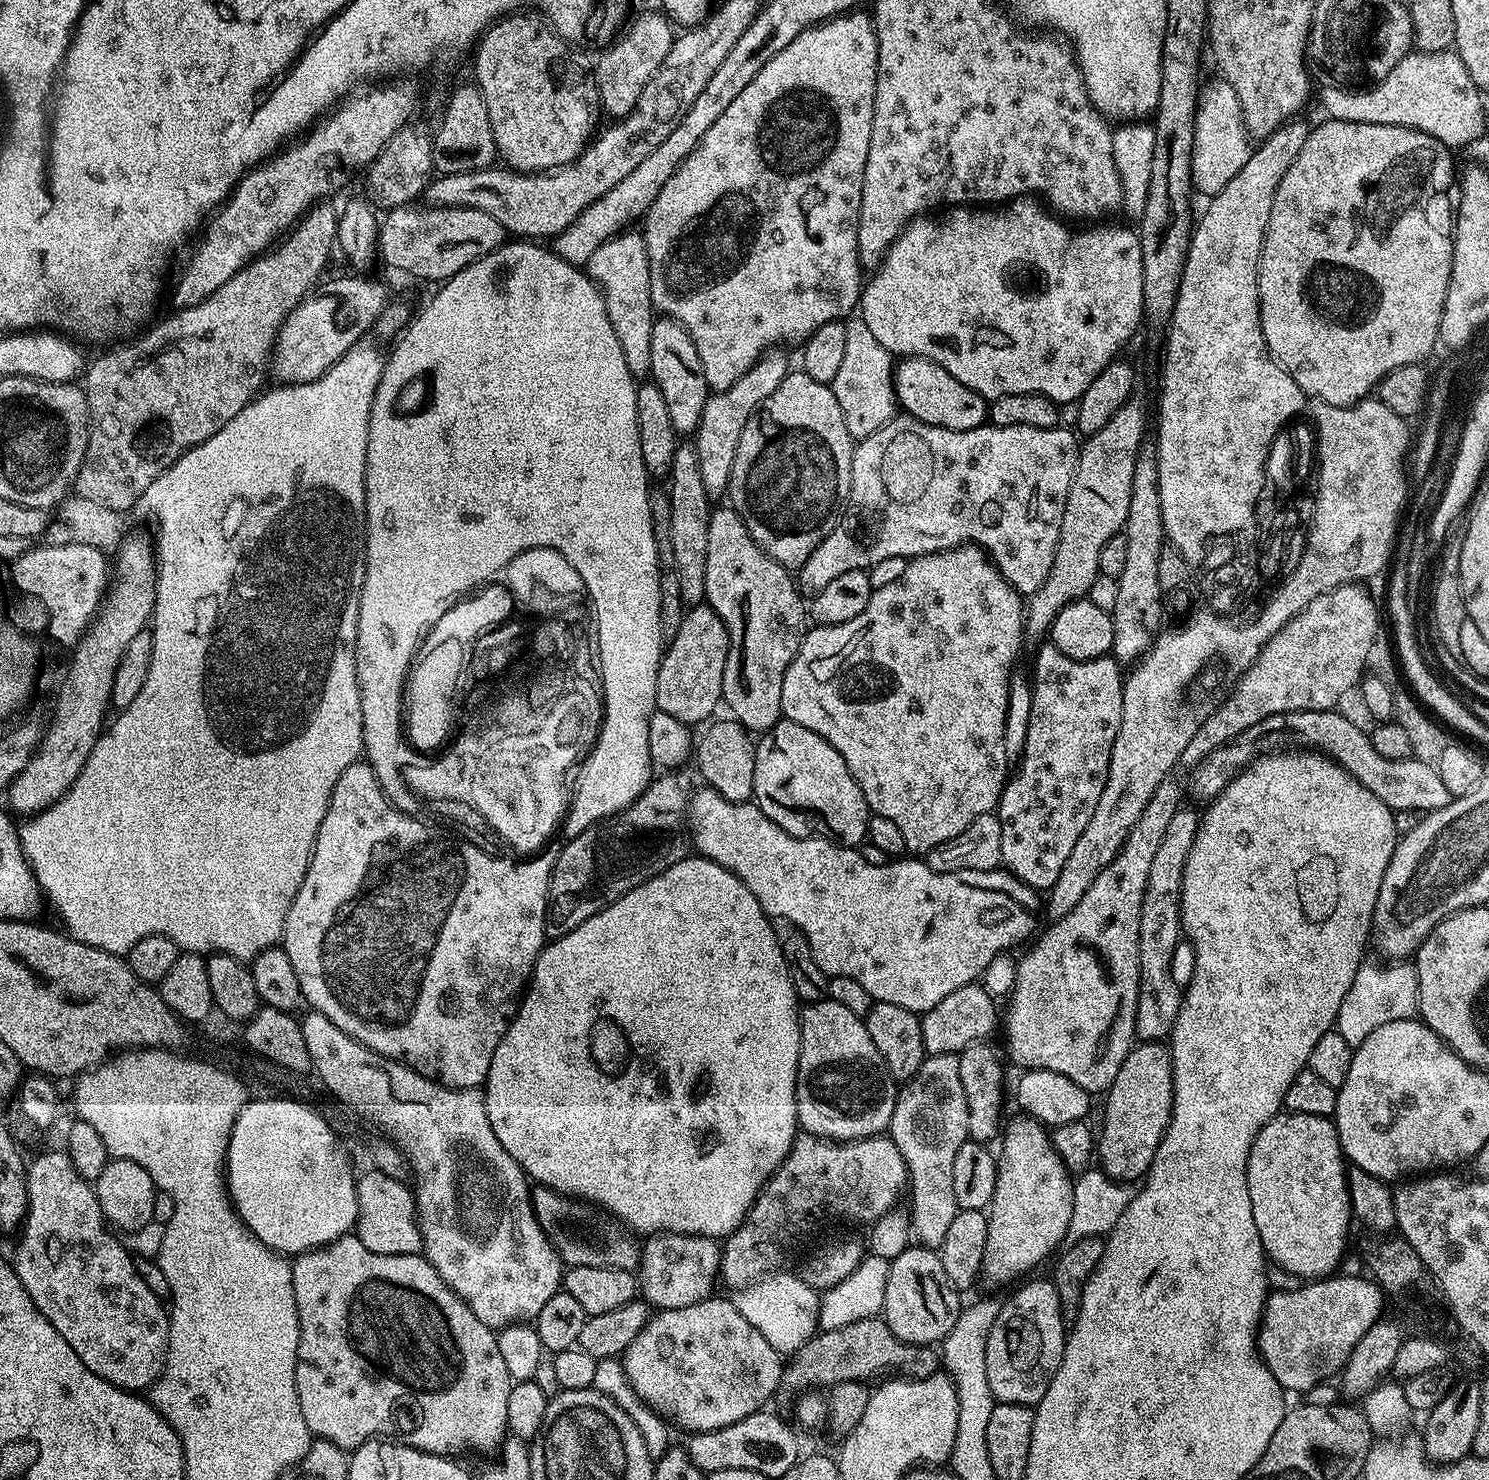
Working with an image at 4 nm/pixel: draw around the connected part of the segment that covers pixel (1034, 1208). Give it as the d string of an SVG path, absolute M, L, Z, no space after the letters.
M1020 1114L1017 1117L1017 1120L1007 1123L1002 1134L1004 1150L998 1156L996 1189L987 1213L988 1237L982 1276L992 1284L1008 1284L1011 1280L1019 1281L1027 1277L1031 1268L1038 1267L1048 1255L1051 1257L1067 1241L1070 1226L1073 1177L1056 1152L1049 1129L1030 1116Z

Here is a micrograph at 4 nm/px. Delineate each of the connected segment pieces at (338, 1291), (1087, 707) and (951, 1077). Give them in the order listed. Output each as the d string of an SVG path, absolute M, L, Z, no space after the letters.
M354 1234L338 1238L324 1248L316 1248L312 1252L303 1252L291 1261L292 1281L294 1282L294 1298L298 1306L300 1319L300 1345L296 1359L296 1389L298 1402L302 1406L302 1418L306 1418L306 1426L313 1437L334 1442L334 1446L345 1450L362 1447L367 1440L387 1438L389 1441L405 1444L423 1452L433 1452L435 1456L451 1457L452 1452L468 1452L473 1448L476 1452L488 1452L497 1449L506 1436L508 1419L506 1406L510 1399L510 1390L514 1383L512 1375L506 1370L506 1362L498 1350L496 1332L488 1328L478 1318L474 1318L474 1310L458 1298L446 1282L430 1266L423 1255L395 1256L394 1254L374 1254L362 1246L362 1242Z
M1050 642L1041 643L1037 648L1040 649L1036 652L1036 661L1030 667L1034 706L1030 706L1024 753L1006 781L998 805L1002 826L1000 858L1003 867L1026 886L1051 890L1054 882L1058 882L1058 874L1062 874L1062 866L1066 866L1066 858L1070 858L1070 850L1074 850L1082 830L1086 830L1098 798L1102 798L1114 738L1118 738L1118 726L1122 726L1125 677L1121 665L1111 655L1075 660L1066 658L1066 654Z
M957 1053L928 1056L918 1074L897 1091L887 1135L898 1146L908 1167L910 1196L912 1192L910 1227L915 1239L925 1248L939 1249L950 1222L954 1222L954 1214L961 1210L954 1194L954 1158L969 1140L966 1090L962 1090Z

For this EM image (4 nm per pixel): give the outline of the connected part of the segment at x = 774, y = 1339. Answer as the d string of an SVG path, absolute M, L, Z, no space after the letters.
M777 1270L761 1280L748 1284L735 1293L738 1314L774 1346L781 1354L791 1354L804 1345L818 1331L821 1293L804 1280L803 1275Z

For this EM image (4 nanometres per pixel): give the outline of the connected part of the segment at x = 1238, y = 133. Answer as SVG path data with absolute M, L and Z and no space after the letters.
M1222 78L1213 84L1205 83L1202 88L1200 107L1196 113L1196 145L1192 151L1192 183L1197 193L1205 192L1205 197L1216 196L1246 166L1246 158L1252 153L1253 145L1244 130L1242 109L1238 94Z

